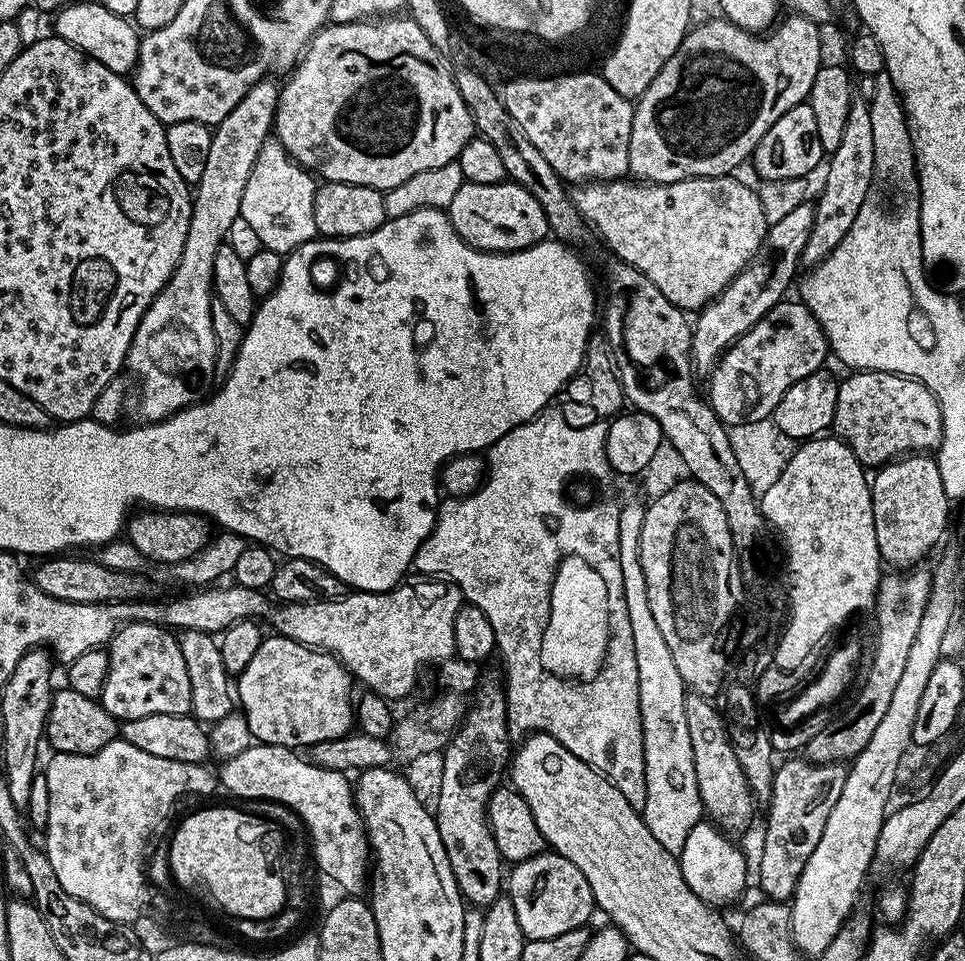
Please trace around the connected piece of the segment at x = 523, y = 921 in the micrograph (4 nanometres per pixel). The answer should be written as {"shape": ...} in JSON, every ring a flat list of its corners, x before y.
{"shape":[[545,850,532,856,529,860,521,860,515,865,512,873,506,876,506,894,512,899,514,914,518,914,518,926,522,926,522,934,529,940,542,938,558,938,558,934,566,934,566,930,583,928,594,913,594,901,590,882,586,882,582,870,574,866,566,858,551,850]]}

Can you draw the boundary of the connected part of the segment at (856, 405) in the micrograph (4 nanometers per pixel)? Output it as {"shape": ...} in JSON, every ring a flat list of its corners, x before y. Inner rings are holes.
{"shape":[[856,370,848,375,852,376,840,380,838,406,834,410,832,428,835,435,850,446,850,450,860,459,861,464,883,466,889,460,895,460,905,454,928,454,939,449,944,433,940,402,923,382,895,372]]}

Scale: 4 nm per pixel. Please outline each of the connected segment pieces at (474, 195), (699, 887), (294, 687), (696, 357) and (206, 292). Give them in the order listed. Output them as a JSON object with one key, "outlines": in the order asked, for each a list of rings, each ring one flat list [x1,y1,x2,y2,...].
{"outlines":[[[515,182,464,185,454,194,454,202,446,210,448,221,459,236,482,252,517,252,529,248,549,235,548,219,538,206,538,198]],[[701,822,684,836,682,852,678,857,686,886,690,886,690,890,694,890,702,902,717,910,723,909,723,904,734,903,748,884,748,860,744,857,743,850,732,840,735,839,715,824]],[[269,635,258,646,258,654,238,674,238,704,248,720,253,737,262,744,281,744,293,750,315,746,347,736,354,728,354,677,335,656,318,648,307,648,285,636]],[[804,201,800,206,788,213,786,217,769,225,768,232,764,237,764,242,756,261,744,267,714,301,709,301,708,304,699,311,697,315,699,318,693,323,691,342,693,369,697,373,711,373,723,351,742,334,752,329,758,321,763,320,774,305,781,303,785,299,784,294,787,292,796,274,796,268,799,269,801,265,801,255,804,246,806,246,806,242,808,242,808,238,810,238,814,218,815,205,809,201]],[[265,78,250,86,242,102,238,102,238,106,235,106,234,110,226,114,226,118,222,118,222,122,215,126,210,142,210,155,206,161,206,171,194,188,192,217,182,250,182,258,172,272,172,277,166,282,166,286,152,299,150,306,142,314,138,322,138,330,134,330,126,368,134,380,136,375,136,380,140,383,140,412,144,415,141,417,145,421,155,422,164,420,167,416,173,416,175,412,181,412,183,408,189,408,197,403,213,387,212,379,216,376,216,324,212,321,214,256,218,254,220,245,225,243,232,223,240,219,242,190,246,186,246,178,250,178,250,170,254,170,254,158,258,158,258,150,262,142,270,138,274,128,281,85,275,84,272,80,275,79]]]}

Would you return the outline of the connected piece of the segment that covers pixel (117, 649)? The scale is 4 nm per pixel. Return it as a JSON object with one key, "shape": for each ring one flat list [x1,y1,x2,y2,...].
{"shape":[[125,624,117,628,106,648,108,673,98,697,100,705,123,722,146,714,187,715,191,711,190,678,179,639,158,624]]}

